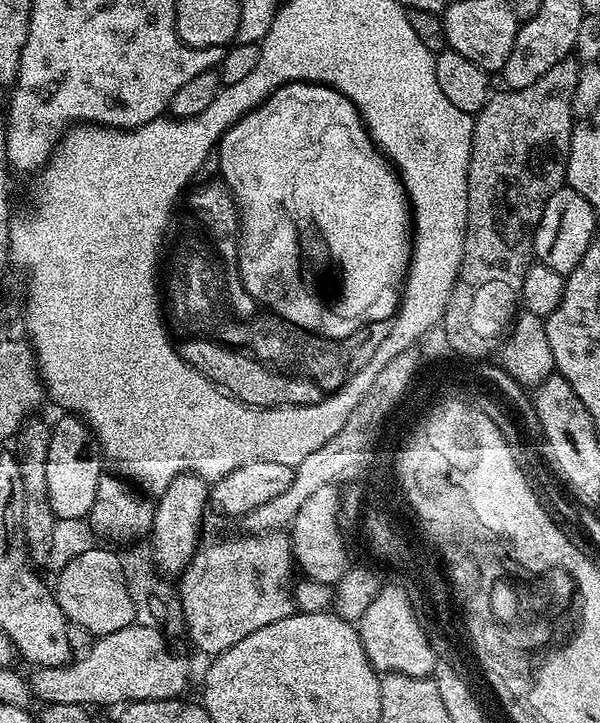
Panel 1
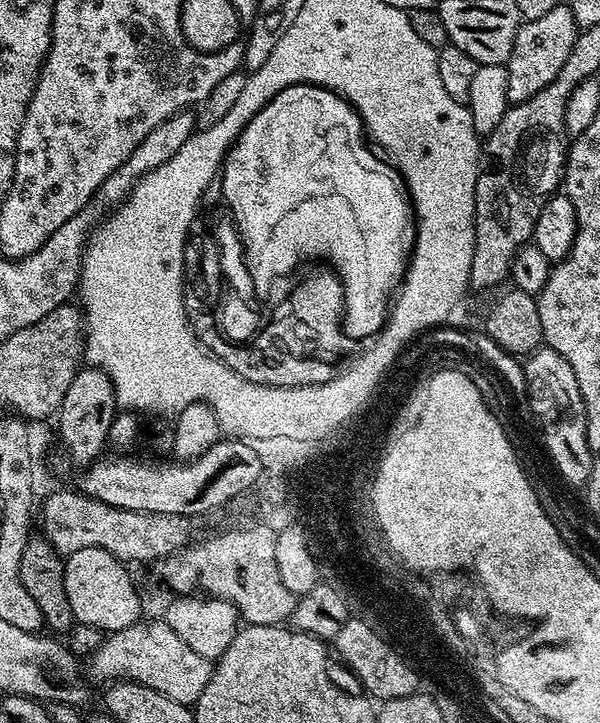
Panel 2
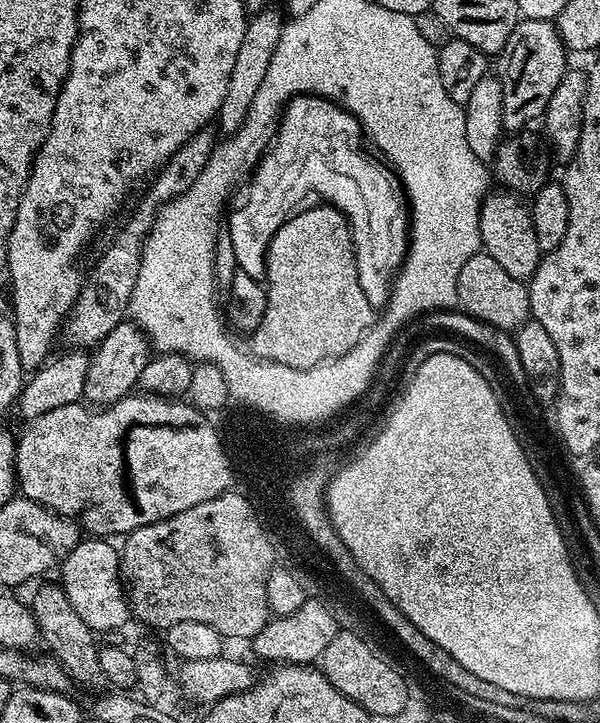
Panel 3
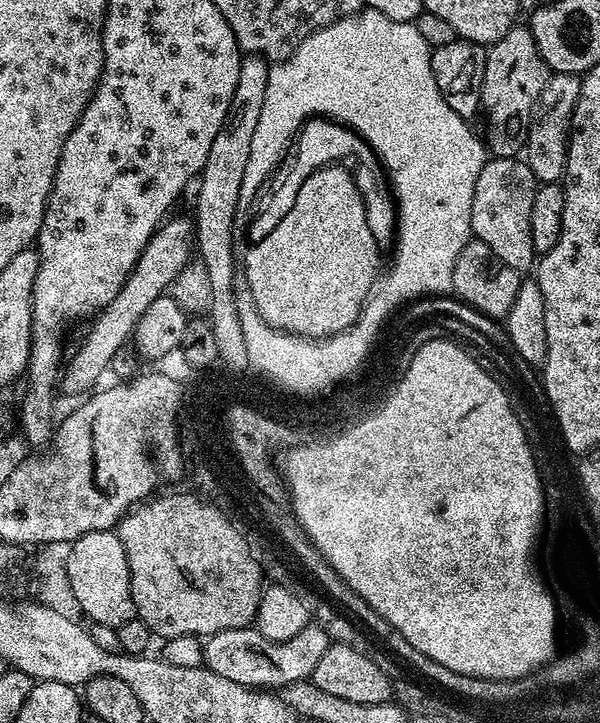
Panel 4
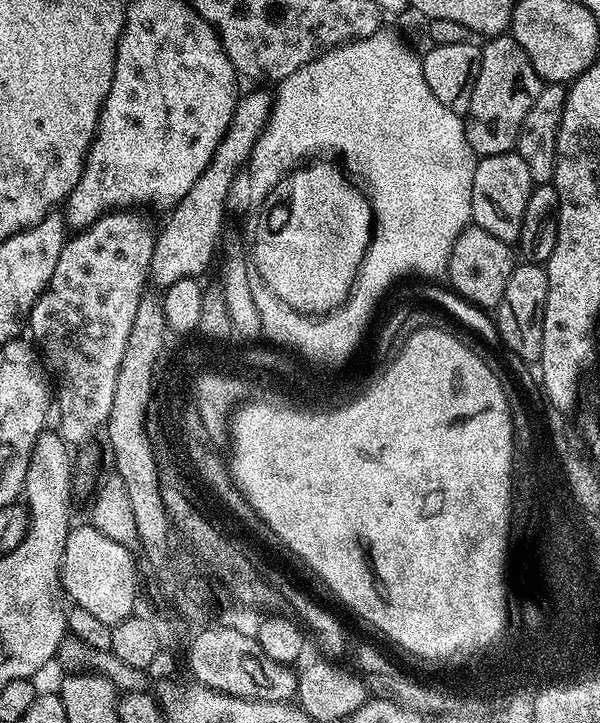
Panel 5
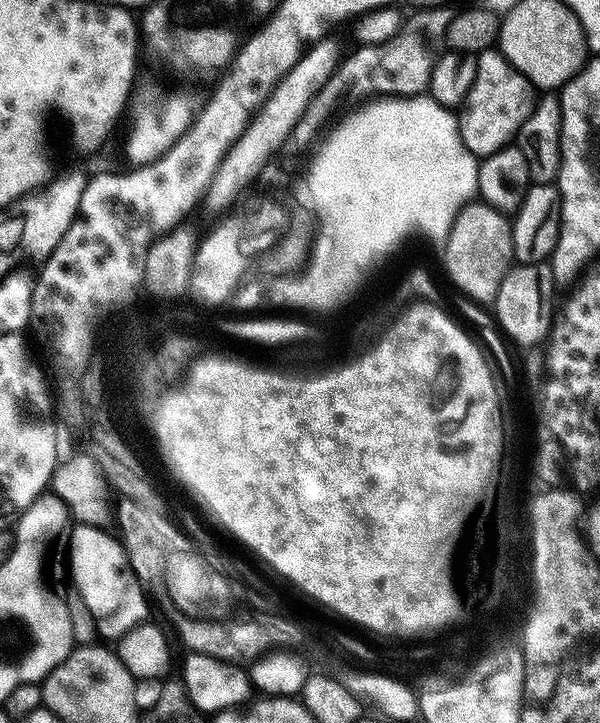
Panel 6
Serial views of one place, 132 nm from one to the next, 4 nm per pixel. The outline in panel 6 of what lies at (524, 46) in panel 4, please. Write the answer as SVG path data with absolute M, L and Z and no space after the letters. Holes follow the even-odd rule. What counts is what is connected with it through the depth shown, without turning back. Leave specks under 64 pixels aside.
M490 47L476 56L474 86L464 99L458 112L460 137L477 158L493 156L498 150L509 147L520 132L522 122L530 118L538 99L537 89L495 47Z

